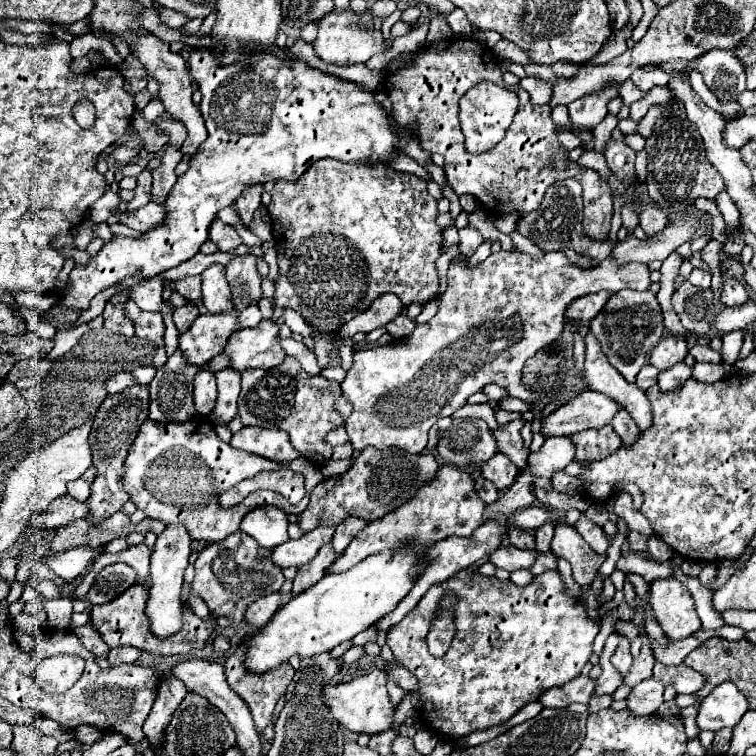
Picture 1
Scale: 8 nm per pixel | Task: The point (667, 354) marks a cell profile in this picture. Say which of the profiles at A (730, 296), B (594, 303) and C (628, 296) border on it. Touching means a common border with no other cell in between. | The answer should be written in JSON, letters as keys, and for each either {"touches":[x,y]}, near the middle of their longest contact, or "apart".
{"A":"apart","B":"apart","C":{"touches":[654,347]}}

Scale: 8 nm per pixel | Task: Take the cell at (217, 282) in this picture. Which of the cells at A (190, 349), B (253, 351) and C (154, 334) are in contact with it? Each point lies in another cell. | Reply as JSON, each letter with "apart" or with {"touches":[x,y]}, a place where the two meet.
{"A":{"touches":[221,312]},"B":"apart","C":"apart"}

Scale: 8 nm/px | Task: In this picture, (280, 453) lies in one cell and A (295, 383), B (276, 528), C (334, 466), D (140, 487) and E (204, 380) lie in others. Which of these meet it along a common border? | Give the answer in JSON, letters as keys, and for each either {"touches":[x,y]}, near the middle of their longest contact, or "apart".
{"A":{"touches":[279,429]},"B":"apart","C":"apart","D":{"touches":[262,456]},"E":"apart"}

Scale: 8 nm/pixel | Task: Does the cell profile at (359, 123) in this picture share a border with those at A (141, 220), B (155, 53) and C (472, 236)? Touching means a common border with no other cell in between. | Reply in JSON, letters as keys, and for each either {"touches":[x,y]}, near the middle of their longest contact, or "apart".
{"A":{"touches":[162,223]},"B":{"touches":[206,130]},"C":"apart"}

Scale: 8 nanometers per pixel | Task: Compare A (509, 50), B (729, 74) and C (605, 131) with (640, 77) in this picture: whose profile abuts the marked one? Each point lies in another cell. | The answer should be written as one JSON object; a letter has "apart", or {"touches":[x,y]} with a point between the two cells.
{"A":"apart","B":{"touches":[663,70]},"C":"apart"}

